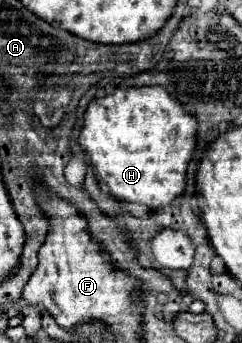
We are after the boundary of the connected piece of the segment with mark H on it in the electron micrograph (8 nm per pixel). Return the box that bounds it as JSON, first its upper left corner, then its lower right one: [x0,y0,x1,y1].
[78,87,196,211]

